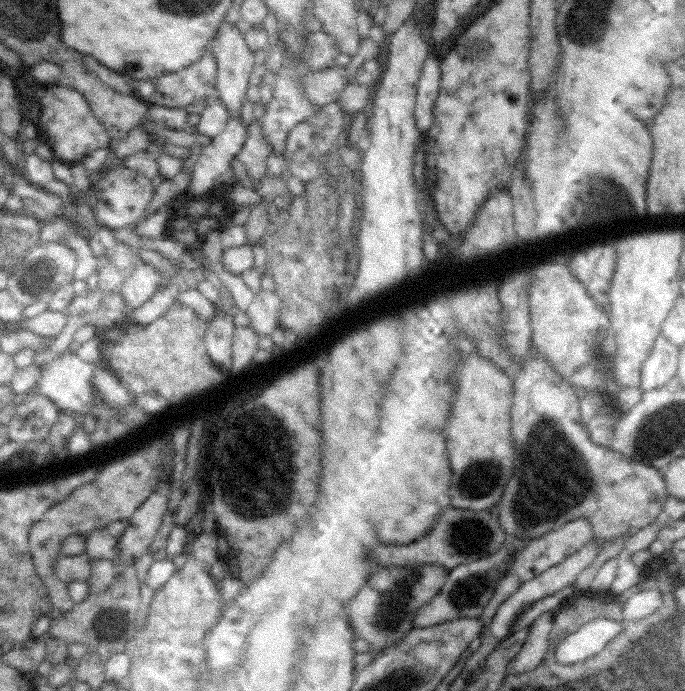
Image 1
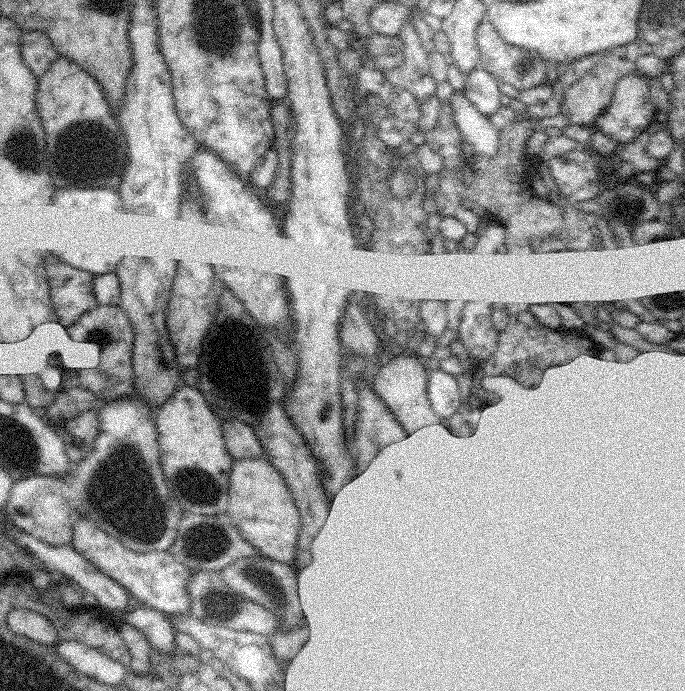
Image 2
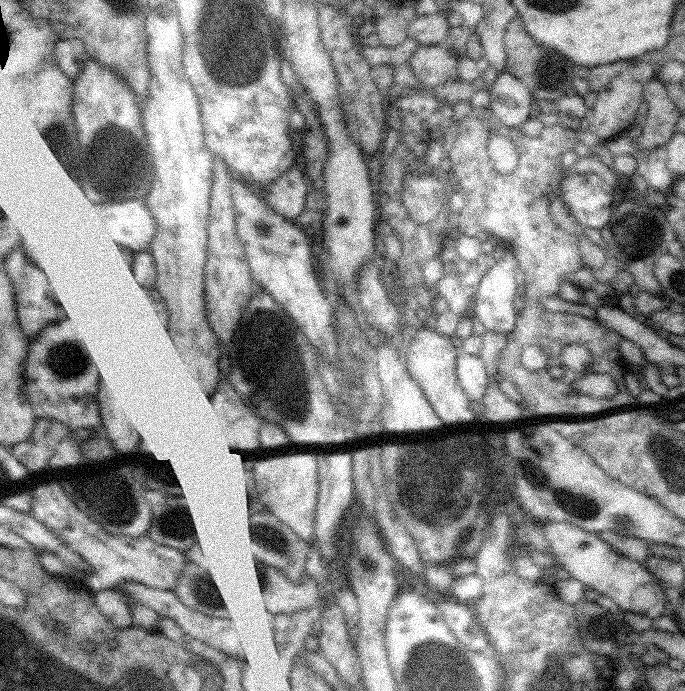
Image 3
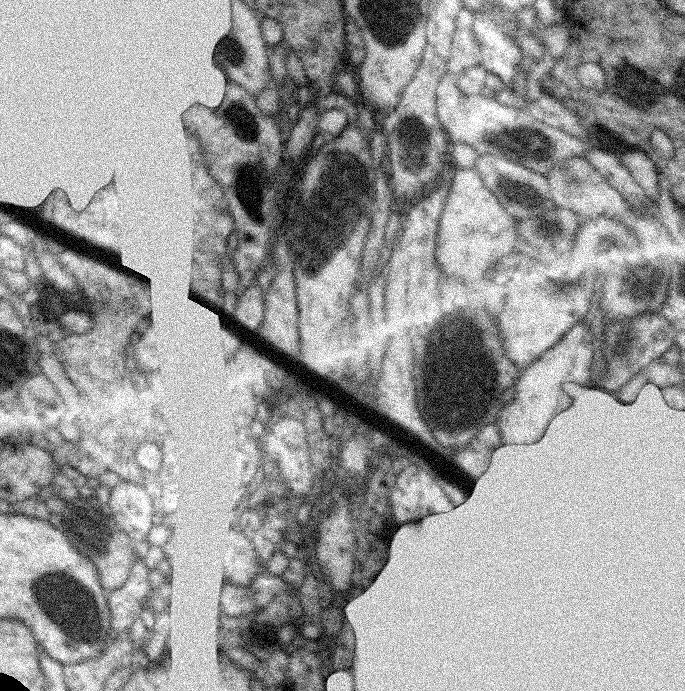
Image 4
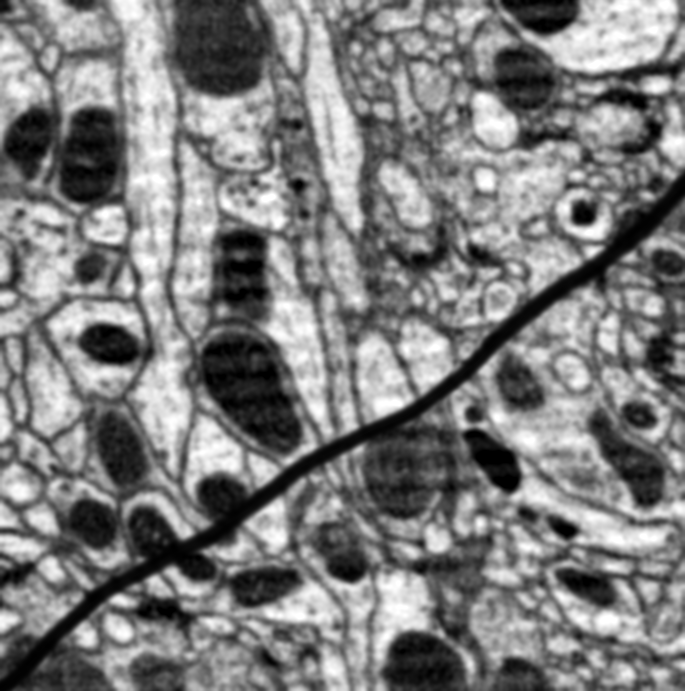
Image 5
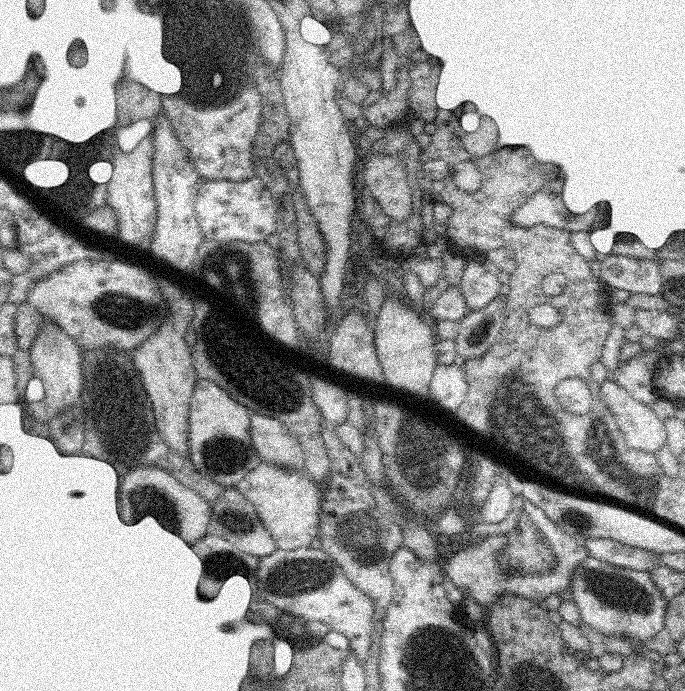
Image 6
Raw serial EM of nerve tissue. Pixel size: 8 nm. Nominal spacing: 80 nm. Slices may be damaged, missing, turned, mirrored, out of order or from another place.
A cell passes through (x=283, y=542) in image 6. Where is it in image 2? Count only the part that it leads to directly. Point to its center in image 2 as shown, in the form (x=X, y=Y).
(x=261, y=504)

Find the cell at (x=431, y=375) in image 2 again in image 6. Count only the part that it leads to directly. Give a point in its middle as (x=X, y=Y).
(x=449, y=383)

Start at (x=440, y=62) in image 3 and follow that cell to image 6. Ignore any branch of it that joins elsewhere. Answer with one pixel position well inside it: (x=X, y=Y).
(x=429, y=83)

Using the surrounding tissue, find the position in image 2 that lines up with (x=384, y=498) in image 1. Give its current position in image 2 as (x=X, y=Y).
(x=286, y=514)

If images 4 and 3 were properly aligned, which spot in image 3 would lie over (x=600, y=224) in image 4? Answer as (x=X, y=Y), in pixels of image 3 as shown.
(x=140, y=539)

